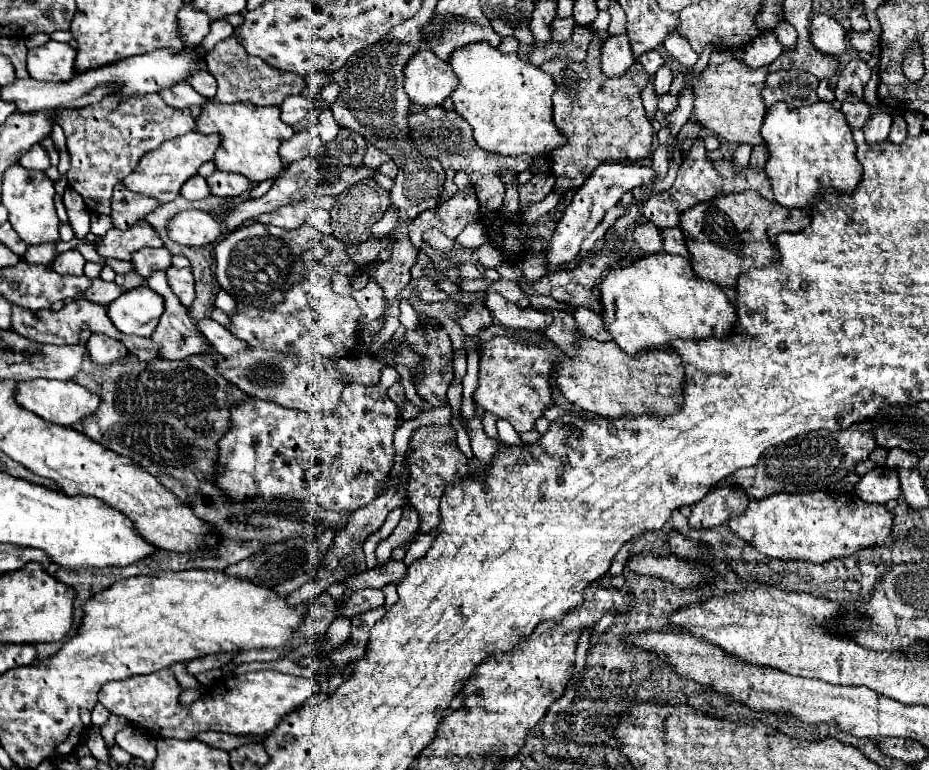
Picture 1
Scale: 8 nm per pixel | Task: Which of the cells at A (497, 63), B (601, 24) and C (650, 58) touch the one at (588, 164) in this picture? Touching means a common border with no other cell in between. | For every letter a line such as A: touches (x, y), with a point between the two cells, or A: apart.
A: touches (552, 110)
B: touches (599, 34)
C: touches (643, 66)

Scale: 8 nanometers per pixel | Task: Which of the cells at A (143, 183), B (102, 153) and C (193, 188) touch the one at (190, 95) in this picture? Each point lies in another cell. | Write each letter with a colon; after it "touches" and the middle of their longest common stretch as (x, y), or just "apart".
A: apart
B: touches (171, 105)
C: apart

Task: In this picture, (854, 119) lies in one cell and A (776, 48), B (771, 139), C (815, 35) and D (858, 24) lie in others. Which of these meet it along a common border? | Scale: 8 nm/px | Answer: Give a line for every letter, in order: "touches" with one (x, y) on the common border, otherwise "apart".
A: apart
B: touches (846, 119)
C: apart
D: apart

